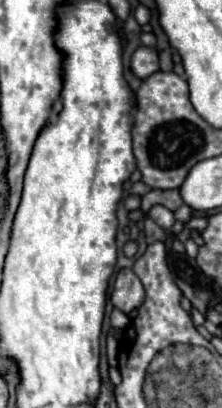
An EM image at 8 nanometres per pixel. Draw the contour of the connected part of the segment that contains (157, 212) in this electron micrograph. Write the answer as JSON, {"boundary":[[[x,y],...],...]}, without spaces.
{"boundary":[[[154,206],[154,208],[148,212],[148,216],[150,216],[160,228],[164,228],[164,230],[170,230],[170,228],[174,226],[174,214],[172,214],[168,208],[164,208],[164,206]]]}

